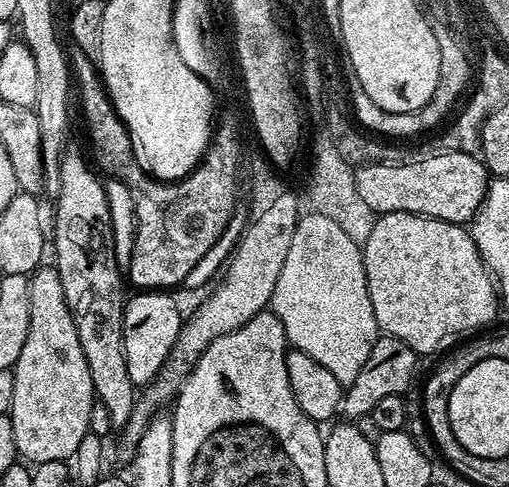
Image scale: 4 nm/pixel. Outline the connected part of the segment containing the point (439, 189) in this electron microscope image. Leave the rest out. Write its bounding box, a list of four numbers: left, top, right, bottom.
[353,151,492,226]

